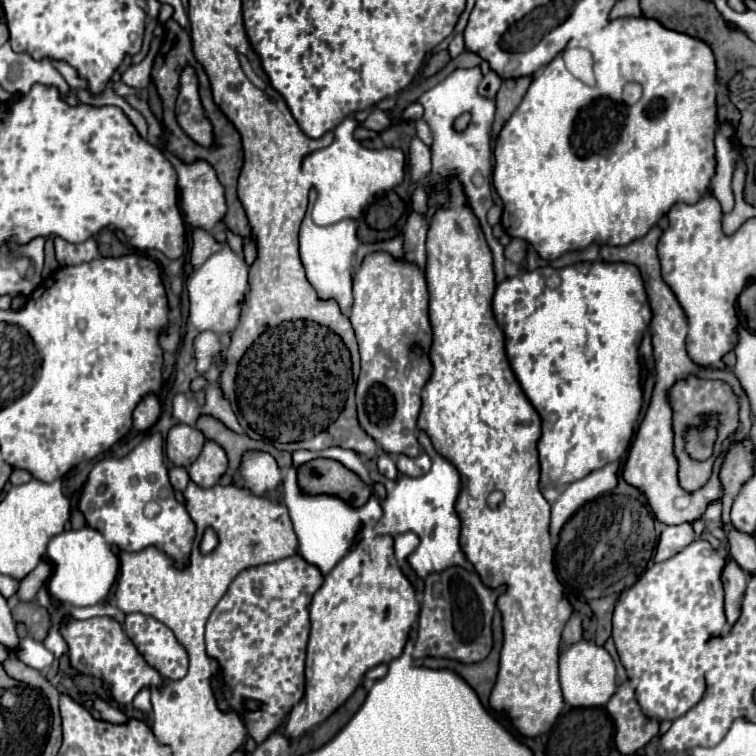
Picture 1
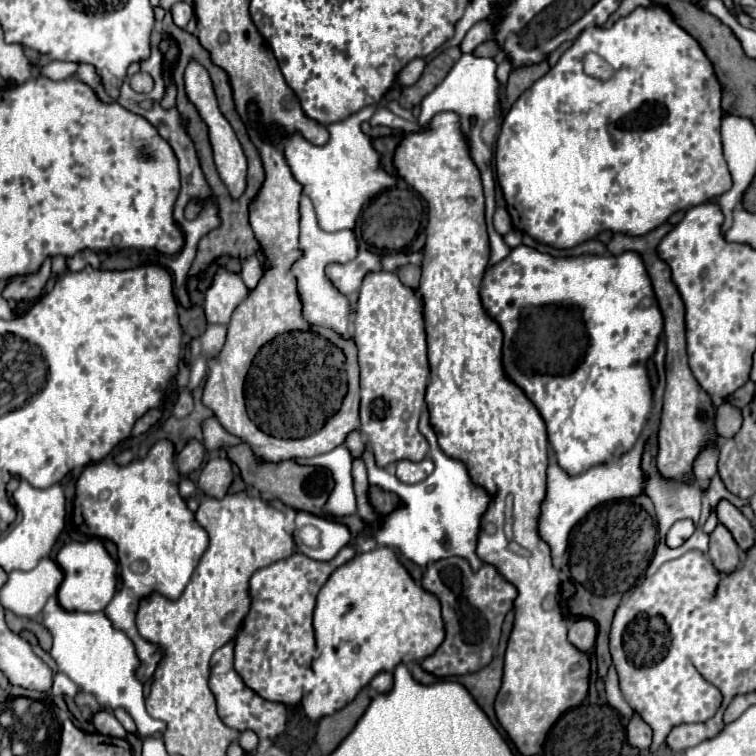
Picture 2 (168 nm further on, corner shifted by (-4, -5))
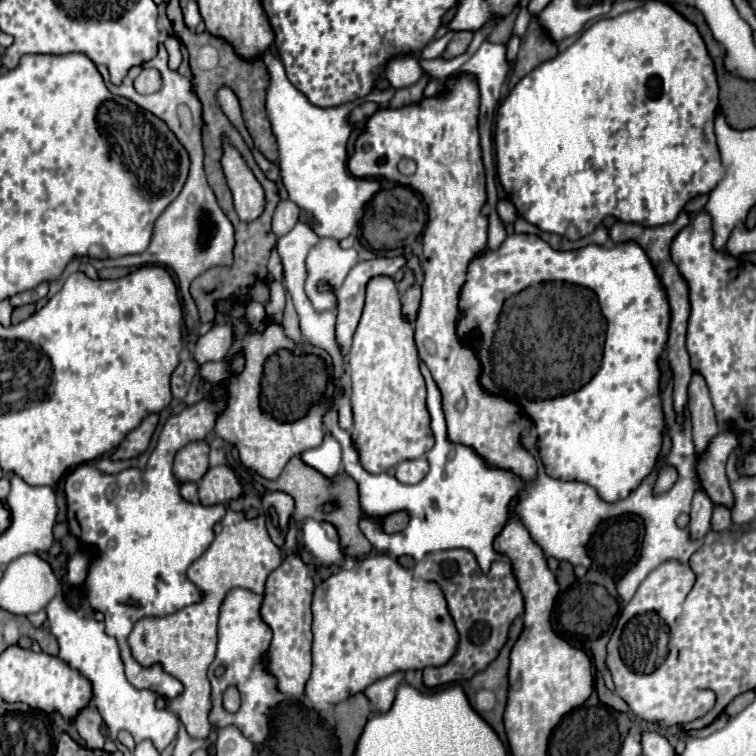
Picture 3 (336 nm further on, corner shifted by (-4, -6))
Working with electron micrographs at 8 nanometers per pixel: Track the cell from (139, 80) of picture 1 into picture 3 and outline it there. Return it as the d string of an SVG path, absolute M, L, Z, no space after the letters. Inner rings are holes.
M143 68L141 74L135 78L135 90L139 94L153 94L161 88L161 76L155 68Z

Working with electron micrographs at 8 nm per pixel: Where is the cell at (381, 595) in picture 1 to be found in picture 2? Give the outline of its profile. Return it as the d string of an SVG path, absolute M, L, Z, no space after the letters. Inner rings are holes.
M377 547L373 551L359 553L329 575L327 583L317 595L313 627L319 651L319 661L313 665L317 683L313 691L303 697L303 711L311 721L319 721L343 709L377 673L393 671L399 663L407 665L411 661L425 659L445 639L437 597L427 593L411 579L411 575L403 569L397 555L389 547Z

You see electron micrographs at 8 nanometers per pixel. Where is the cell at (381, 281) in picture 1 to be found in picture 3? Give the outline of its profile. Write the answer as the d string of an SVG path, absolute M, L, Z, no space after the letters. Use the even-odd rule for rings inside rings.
M375 276L367 284L367 300L363 316L353 336L353 346L349 352L349 374L351 374L351 408L353 408L353 430L351 440L359 452L363 468L371 474L387 472L403 460L413 460L423 456L433 448L431 418L425 402L425 380L419 370L419 354L413 340L413 324L405 322L401 316L399 292L389 276Z

